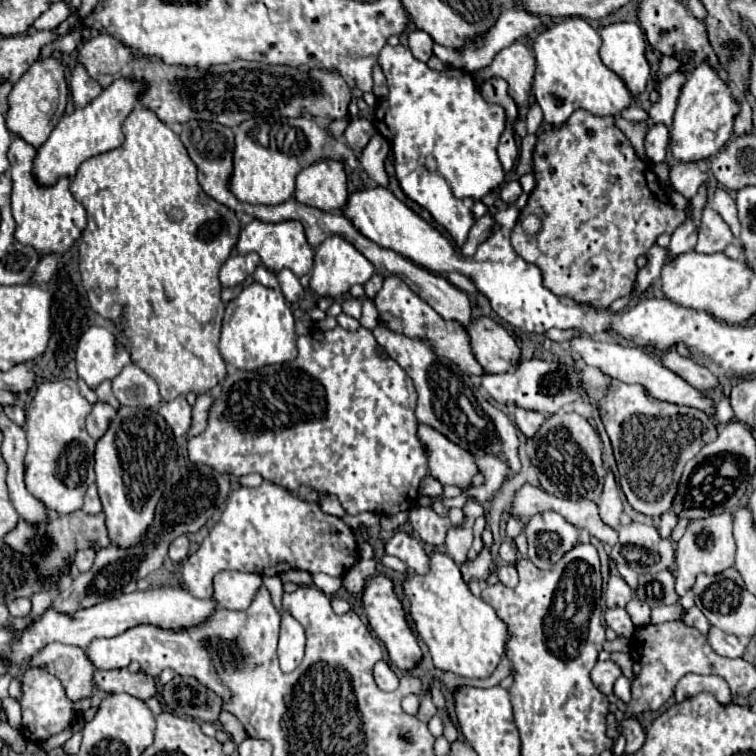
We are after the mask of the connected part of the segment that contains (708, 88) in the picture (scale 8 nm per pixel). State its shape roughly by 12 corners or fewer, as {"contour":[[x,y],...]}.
{"contour":[[709,61],[677,99],[671,153],[715,155],[733,135],[739,103]]}

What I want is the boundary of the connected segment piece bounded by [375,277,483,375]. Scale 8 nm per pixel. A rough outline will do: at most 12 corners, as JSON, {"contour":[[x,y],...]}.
{"contour":[[399,277],[375,297],[379,321],[425,337],[467,375],[483,375],[471,337]]}

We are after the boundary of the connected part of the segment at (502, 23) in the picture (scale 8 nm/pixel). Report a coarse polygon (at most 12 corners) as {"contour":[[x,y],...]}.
{"contour":[[523,7],[503,11],[487,35],[463,53],[435,45],[443,63],[471,73],[501,49],[537,31],[543,17]]}

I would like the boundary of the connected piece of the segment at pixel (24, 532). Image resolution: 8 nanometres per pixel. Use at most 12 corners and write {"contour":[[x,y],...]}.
{"contour":[[53,515],[19,521],[3,541],[41,577],[69,567],[75,551],[107,547],[105,515]]}

